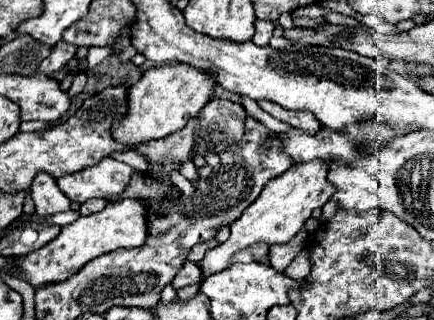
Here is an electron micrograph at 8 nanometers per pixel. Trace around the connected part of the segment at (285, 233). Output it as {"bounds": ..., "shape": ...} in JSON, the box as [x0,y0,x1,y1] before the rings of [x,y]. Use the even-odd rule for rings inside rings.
{"bounds":[199,160,333,278],"shape":[[[313,160],[307,164],[291,166],[287,172],[283,172],[283,176],[271,180],[271,184],[263,188],[259,198],[231,224],[229,240],[225,240],[221,246],[211,248],[205,254],[205,258],[199,262],[203,278],[207,278],[213,272],[225,270],[237,252],[251,248],[253,244],[263,242],[267,246],[273,246],[289,242],[303,228],[311,212],[315,208],[323,208],[323,204],[331,198],[331,192],[333,188],[327,184],[327,166],[323,162]]]}

